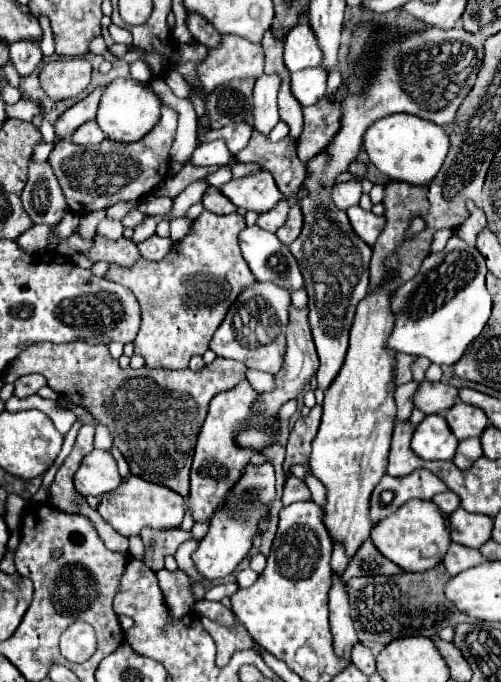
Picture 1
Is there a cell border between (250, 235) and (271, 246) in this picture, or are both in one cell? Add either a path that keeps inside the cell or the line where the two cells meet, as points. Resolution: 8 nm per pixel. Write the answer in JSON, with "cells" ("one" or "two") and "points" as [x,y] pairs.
{"cells":"one","points":[[261,246]]}

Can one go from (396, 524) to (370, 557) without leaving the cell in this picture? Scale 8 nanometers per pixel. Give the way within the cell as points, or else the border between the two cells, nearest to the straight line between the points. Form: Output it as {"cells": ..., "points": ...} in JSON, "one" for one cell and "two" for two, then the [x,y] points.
{"cells":"two","points":[[369,539],[372,539],[376,548],[388,560],[391,560],[405,571]]}

